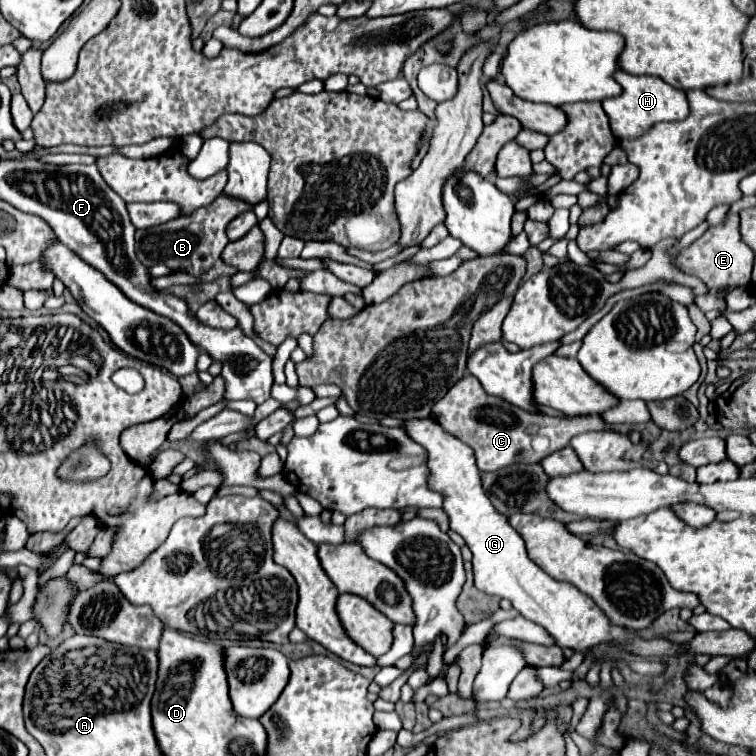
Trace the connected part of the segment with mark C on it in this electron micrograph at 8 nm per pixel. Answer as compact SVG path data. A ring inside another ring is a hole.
M466 373L448 393L432 407L432 419L450 435L466 443L474 449L476 465L480 471L496 471L512 463L540 463L544 457L548 457L554 451L560 451L568 445L568 441L574 435L580 435L584 431L596 431L606 429L604 421L596 415L588 417L572 417L572 419L556 419L548 415L530 415L524 413L508 403L504 403L498 397L486 395L482 391L482 385L476 377ZM536 437L548 439L548 449L534 451L532 441Z

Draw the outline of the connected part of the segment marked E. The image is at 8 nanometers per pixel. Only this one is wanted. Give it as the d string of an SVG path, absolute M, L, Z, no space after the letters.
M728 213L724 223L720 227L710 227L698 241L694 241L688 249L684 249L678 259L678 267L688 273L700 277L710 289L720 289L720 287L742 287L750 283L750 273L752 273L752 263L754 255L748 245L744 245L740 237L740 227L738 227L738 215Z

